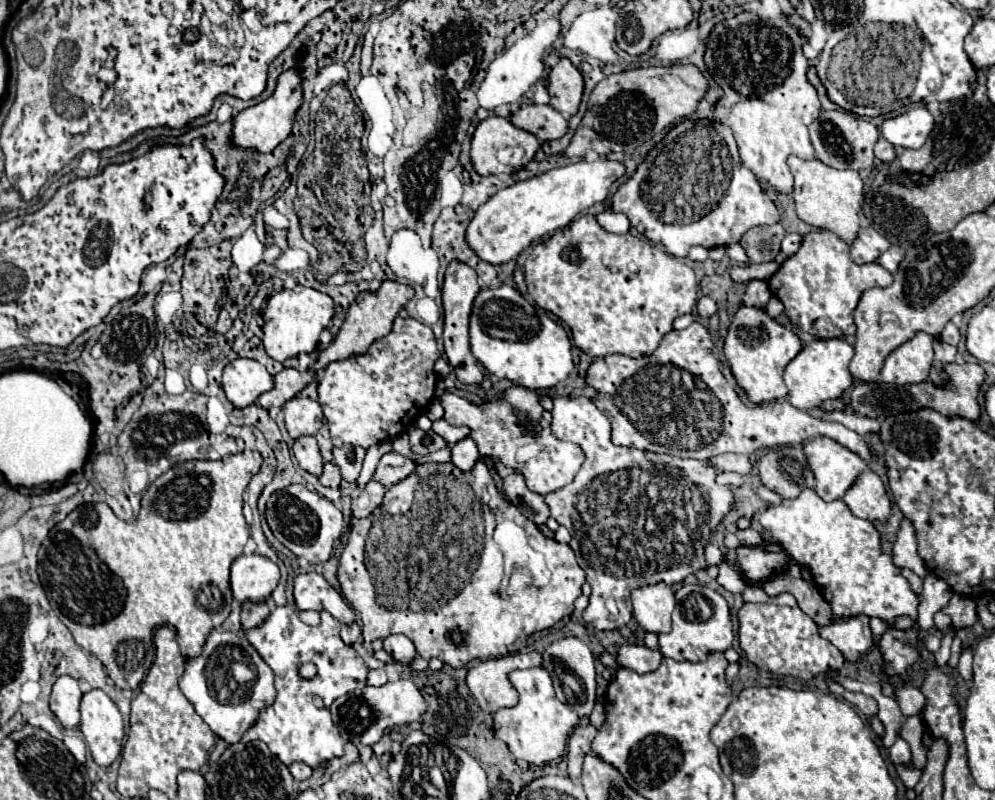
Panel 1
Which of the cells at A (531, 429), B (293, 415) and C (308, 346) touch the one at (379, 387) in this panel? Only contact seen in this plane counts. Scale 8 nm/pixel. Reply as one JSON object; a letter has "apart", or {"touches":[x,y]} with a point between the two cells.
{"A":{"touches":[435,389]},"B":{"touches":[322,412]},"C":"apart"}

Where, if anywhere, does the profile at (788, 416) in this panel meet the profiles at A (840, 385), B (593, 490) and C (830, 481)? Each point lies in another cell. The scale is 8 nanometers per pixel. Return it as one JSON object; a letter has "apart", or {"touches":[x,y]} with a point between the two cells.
{"A":{"touches":[798,408]},"B":{"touches":[634,446]},"C":{"touches":[839,444]}}

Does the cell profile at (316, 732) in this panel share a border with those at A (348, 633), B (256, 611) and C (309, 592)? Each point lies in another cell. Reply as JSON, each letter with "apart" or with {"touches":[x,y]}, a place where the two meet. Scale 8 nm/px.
{"A":{"touches":[341,637]},"B":{"touches":[258,625]},"C":{"touches":[331,614]}}

